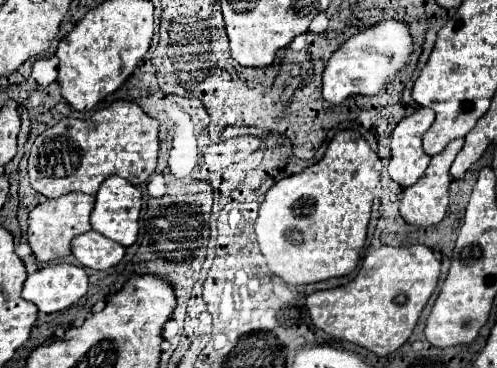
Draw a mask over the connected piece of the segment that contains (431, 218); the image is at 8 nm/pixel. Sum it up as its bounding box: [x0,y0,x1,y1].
[401,138,463,226]

